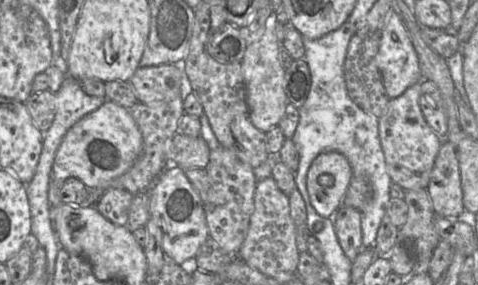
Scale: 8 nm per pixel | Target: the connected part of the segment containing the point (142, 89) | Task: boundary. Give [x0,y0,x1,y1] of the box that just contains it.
[129,63,193,103]

